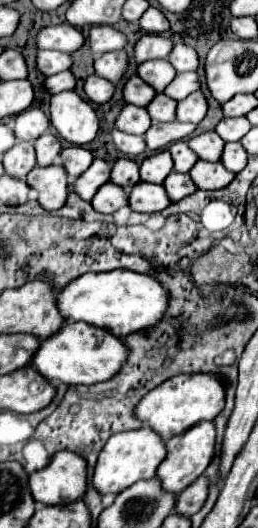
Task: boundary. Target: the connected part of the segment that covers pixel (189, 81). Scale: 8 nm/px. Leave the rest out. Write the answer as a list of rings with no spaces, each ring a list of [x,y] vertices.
[[[183,72],[183,74],[177,74],[175,80],[165,88],[165,96],[173,98],[173,100],[183,100],[187,98],[191,92],[199,90],[199,76],[197,72]]]

